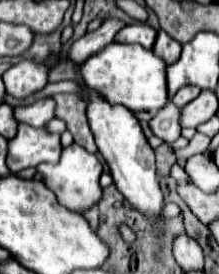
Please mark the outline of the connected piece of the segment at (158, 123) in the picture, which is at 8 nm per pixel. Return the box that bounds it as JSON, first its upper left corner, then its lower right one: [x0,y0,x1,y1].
[149,103,181,143]

